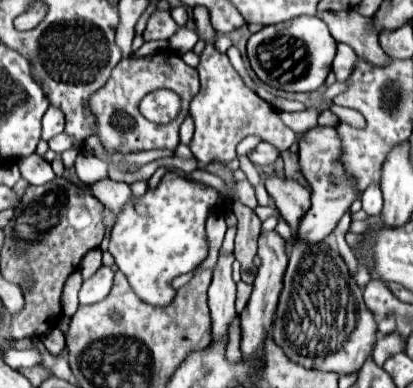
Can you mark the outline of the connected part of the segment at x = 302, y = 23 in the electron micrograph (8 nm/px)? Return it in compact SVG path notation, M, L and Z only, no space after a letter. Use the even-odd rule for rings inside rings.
M299 16L289 22L265 26L247 42L247 56L259 80L285 92L313 92L321 88L331 72L335 54L337 40L317 16Z

